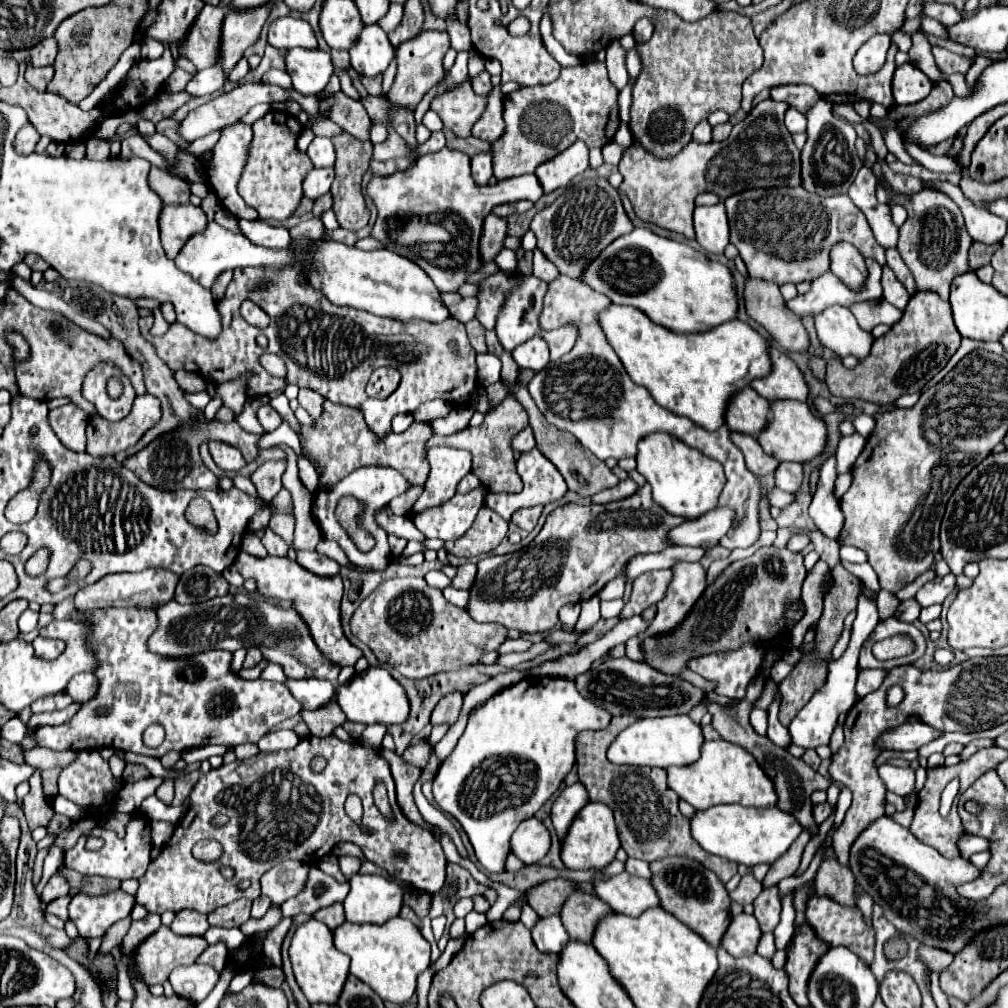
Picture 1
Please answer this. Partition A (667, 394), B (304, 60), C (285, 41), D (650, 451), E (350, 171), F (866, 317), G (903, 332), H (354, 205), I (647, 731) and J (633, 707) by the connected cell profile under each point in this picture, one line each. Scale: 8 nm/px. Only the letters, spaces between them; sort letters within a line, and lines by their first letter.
A
B
C
D
E H
F
G
I
J

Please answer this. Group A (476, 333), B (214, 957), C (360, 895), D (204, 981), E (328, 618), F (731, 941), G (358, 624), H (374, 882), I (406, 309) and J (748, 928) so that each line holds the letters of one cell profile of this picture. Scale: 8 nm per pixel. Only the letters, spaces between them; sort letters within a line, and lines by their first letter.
A
B
C H
D
E
F J
G
I

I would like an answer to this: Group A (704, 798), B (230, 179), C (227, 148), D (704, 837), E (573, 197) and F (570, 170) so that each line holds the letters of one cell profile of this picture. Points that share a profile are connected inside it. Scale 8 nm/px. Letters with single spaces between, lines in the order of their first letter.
A
B C
D
E
F

